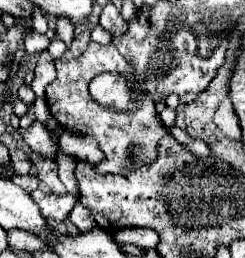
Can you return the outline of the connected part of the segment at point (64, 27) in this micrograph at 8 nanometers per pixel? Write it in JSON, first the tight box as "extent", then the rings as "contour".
{"extent":[56,16,74,46],"contour":[[[60,16],[56,26],[56,36],[70,46],[70,42],[74,40],[74,24],[70,20],[64,20],[64,16]]]}

